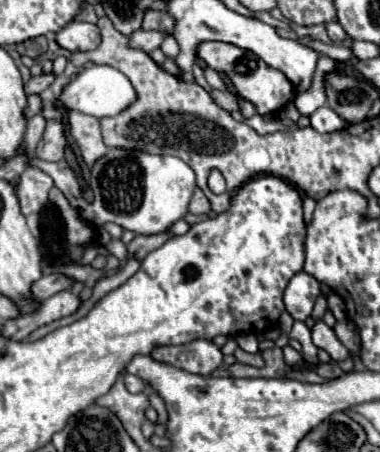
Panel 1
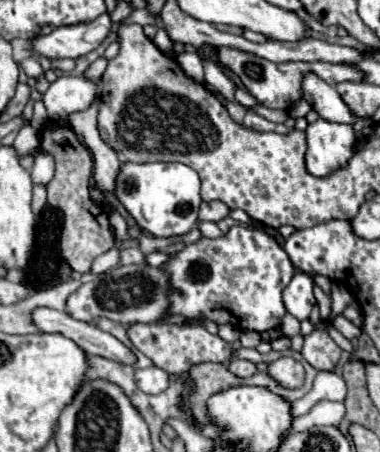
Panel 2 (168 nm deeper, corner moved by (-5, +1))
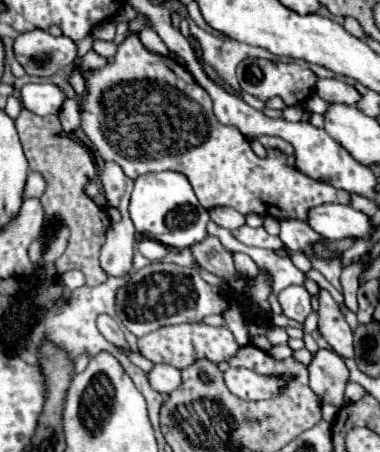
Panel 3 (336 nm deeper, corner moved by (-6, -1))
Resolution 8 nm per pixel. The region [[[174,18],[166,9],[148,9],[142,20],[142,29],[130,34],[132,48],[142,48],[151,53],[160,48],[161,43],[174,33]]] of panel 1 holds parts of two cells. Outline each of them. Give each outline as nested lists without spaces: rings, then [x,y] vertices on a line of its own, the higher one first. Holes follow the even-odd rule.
[[[148,9],[142,20],[142,29],[161,30],[170,35],[174,33],[174,18],[166,9]]]
[[[139,29],[130,34],[130,45],[132,48],[142,48],[145,52],[151,53],[160,48],[161,43],[168,35],[161,30]]]

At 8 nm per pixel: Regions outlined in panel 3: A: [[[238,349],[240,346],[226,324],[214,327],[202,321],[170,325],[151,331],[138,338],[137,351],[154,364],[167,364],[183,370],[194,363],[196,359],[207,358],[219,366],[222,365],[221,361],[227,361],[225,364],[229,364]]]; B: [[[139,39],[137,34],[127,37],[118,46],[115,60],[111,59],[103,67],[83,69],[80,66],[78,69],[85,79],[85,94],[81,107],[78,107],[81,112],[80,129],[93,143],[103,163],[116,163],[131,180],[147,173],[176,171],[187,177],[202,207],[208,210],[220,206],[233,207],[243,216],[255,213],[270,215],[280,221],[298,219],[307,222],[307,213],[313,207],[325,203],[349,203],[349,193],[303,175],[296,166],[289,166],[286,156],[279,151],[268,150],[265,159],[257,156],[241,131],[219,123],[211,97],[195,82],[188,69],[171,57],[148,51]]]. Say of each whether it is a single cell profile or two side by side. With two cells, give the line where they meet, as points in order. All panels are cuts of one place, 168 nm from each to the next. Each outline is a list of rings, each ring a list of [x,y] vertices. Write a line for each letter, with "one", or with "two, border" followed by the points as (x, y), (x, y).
A: one
B: one

